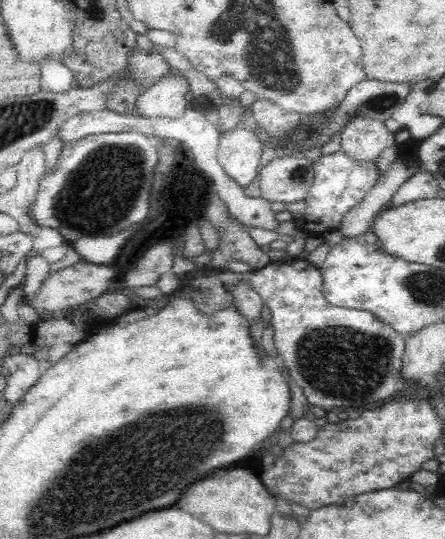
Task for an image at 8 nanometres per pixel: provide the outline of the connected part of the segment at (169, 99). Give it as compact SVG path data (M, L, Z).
M177 68L165 72L161 78L140 95L137 111L145 118L163 117L179 120L185 115L190 102L191 84L188 76Z

